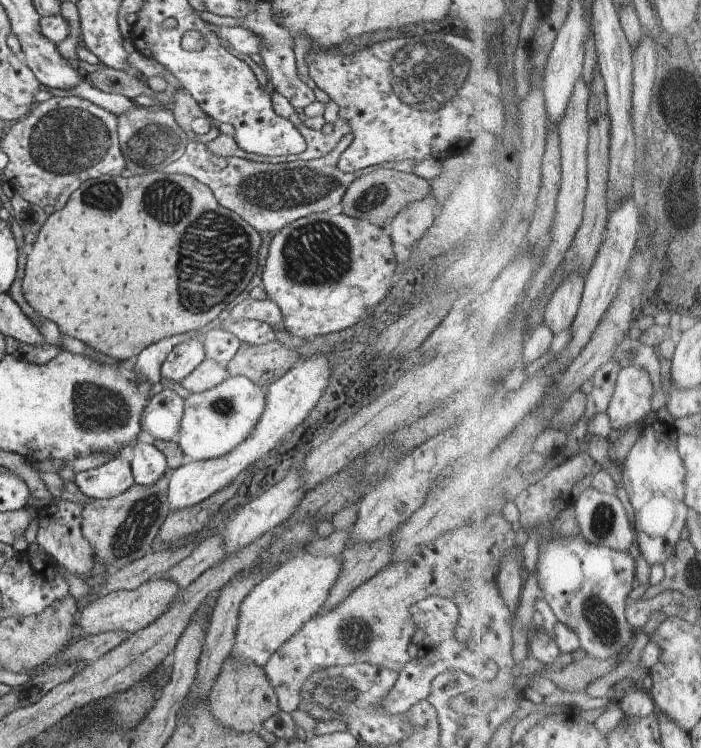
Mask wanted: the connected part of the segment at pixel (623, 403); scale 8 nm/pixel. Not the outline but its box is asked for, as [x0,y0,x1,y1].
[609,366,654,429]

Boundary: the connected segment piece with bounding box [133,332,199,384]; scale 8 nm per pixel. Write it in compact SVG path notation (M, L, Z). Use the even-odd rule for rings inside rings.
M184 333L181 335L172 335L171 337L163 338L154 344L151 344L148 348L145 348L138 355L138 359L133 369L139 376L141 381L154 384L161 379L161 366L164 364L168 353L180 343L191 341L199 334L196 333Z

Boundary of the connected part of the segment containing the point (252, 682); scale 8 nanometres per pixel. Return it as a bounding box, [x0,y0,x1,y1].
[208,656,282,731]

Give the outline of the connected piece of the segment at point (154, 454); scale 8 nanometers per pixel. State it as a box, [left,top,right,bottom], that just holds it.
[129,442,168,485]

